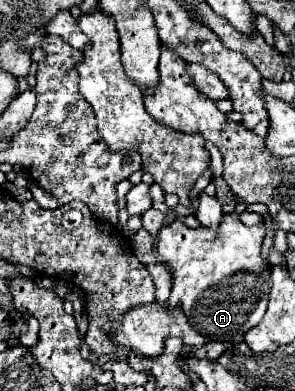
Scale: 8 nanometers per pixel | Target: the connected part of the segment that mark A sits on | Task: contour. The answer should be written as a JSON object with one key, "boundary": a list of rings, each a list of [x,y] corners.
{"boundary":[[[236,211],[224,213],[218,231],[210,231],[206,227],[190,229],[182,221],[174,219],[172,223],[166,223],[158,233],[158,259],[168,265],[174,275],[168,303],[170,307],[180,305],[186,317],[192,315],[194,307],[192,327],[202,337],[210,341],[236,343],[264,317],[268,293],[272,287],[270,265],[262,257],[264,237],[264,223],[246,227]]]}

